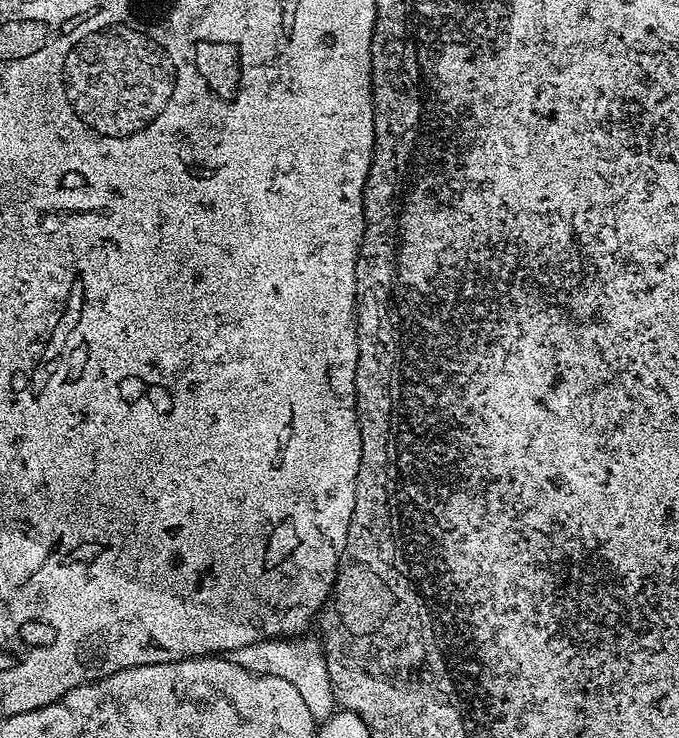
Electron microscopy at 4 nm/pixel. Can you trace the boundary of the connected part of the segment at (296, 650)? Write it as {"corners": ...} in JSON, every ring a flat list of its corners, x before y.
{"corners":[[304,638,259,640,250,646,242,646,234,650,230,653,230,658,247,672,255,672,257,676,273,676,290,682,290,686,294,686,294,690,298,690,298,694,302,694,302,698,308,703,312,719,323,722,337,707,336,695,330,686,330,674,326,670,324,650,319,639,300,639]]}

